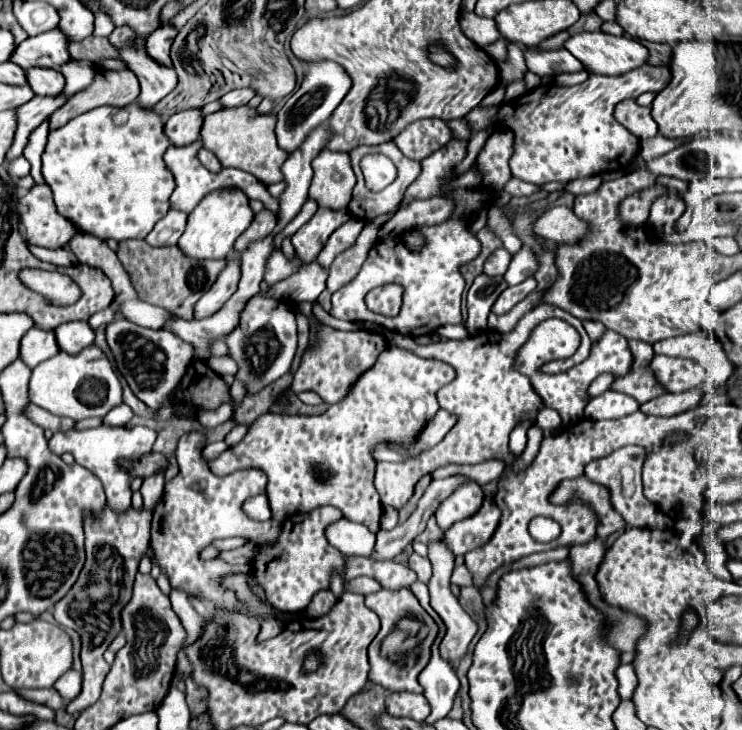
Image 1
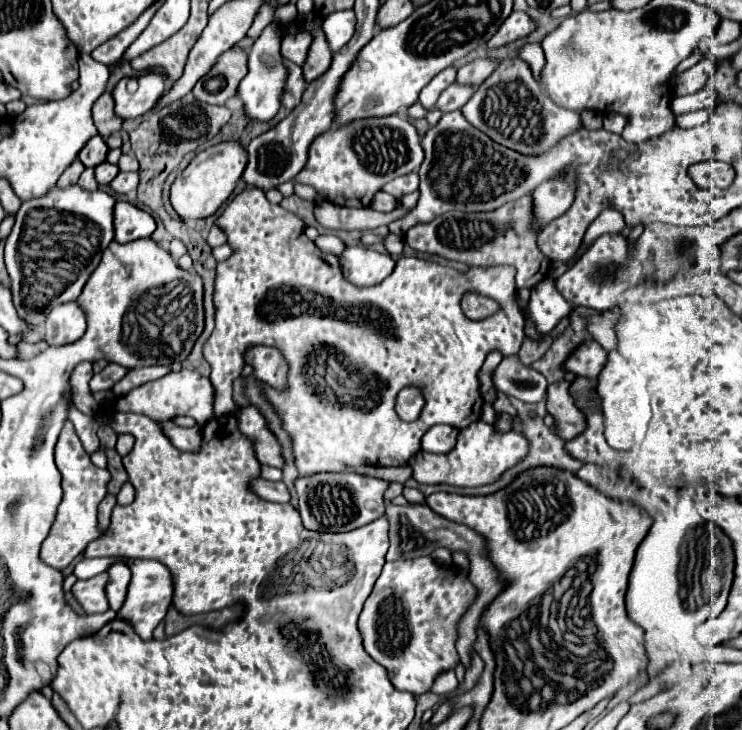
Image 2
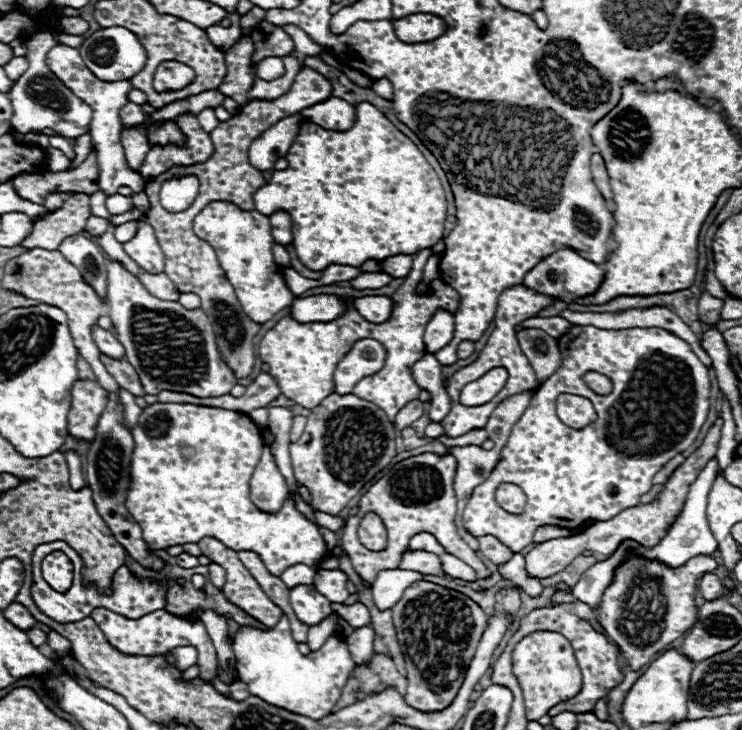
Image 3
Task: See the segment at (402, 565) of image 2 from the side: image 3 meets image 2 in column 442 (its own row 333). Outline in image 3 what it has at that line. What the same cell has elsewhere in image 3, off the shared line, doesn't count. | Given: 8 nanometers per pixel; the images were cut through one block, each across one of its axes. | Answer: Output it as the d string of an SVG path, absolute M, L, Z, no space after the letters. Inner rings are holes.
M572 326L572 330L568 330L568 334L564 334L564 336L560 336L558 342L560 342L560 344L558 344L558 346L560 346L560 352L562 352L562 356L564 356L564 362L562 362L560 370L556 370L546 382L542 382L542 384L536 388L536 394L532 396L530 406L528 406L526 412L520 416L520 420L514 424L506 446L500 450L500 460L498 460L496 468L492 470L492 474L488 476L486 482L482 482L480 486L476 486L476 490L472 492L472 498L470 498L468 504L466 504L464 516L462 516L464 526L466 526L466 530L468 530L472 536L476 536L476 538L480 538L480 536L496 536L496 538L498 538L504 546L508 546L512 552L520 552L524 546L528 546L528 544L532 542L532 534L534 534L534 530L536 530L538 526L554 524L554 526L562 526L562 528L578 528L578 526L584 524L584 520L590 520L590 518L592 518L592 520L610 520L610 518L614 518L616 514L620 514L622 510L640 504L640 496L646 494L646 492L652 488L652 478L654 478L654 474L656 474L670 458L674 458L676 454L684 452L684 450L696 440L696 436L698 436L698 432L700 432L700 428L702 428L702 424L704 424L704 420L706 420L706 416L708 416L708 410L710 410L710 378L708 378L708 368L698 360L698 356L690 350L690 346L688 346L684 340L680 340L678 336L674 336L674 334L668 332L668 330L662 330L662 328L628 328L628 330L624 330L624 332L608 332L608 330L594 328L594 326ZM588 370L594 370L594 372L600 372L600 374L608 376L608 378L612 380L612 384L614 384L612 392L606 394L606 396L594 394L594 392L582 382L582 376L584 376ZM704 386L706 386L706 416L704 416ZM560 394L576 394L576 396L588 398L588 400L594 404L594 410L596 410L596 414L598 414L596 422L592 422L592 424L588 424L588 426L584 426L584 428L580 428L580 430L574 430L574 428L562 424L560 418L556 416L556 396L560 396ZM500 482L514 482L514 484L518 484L518 486L524 490L524 494L528 496L528 502L526 502L522 514L510 514L510 512L502 510L500 506L496 506L494 490L496 490L496 486L498 486ZM612 488L618 488L618 492L612 494L612 492L610 492Z

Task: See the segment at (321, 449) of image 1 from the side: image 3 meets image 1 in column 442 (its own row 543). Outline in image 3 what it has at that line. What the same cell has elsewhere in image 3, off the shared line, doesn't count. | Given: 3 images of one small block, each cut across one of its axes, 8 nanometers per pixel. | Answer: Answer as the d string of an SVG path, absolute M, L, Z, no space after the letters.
M366 514L362 518L358 536L360 536L360 542L370 550L384 550L386 546L386 528L376 514Z

